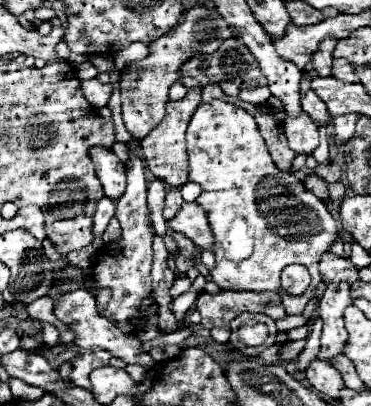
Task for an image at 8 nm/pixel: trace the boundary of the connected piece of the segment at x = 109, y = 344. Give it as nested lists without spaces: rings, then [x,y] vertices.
[[[71,290],[71,292],[65,292],[59,296],[57,302],[55,302],[54,315],[69,328],[73,330],[75,334],[75,344],[79,348],[89,348],[89,346],[99,346],[99,348],[105,348],[107,352],[111,352],[113,356],[125,360],[127,364],[141,364],[145,368],[153,368],[153,360],[149,354],[145,354],[141,350],[141,341],[137,336],[133,334],[121,334],[107,318],[103,318],[99,312],[97,312],[97,306],[95,306],[95,298],[89,290]]]

